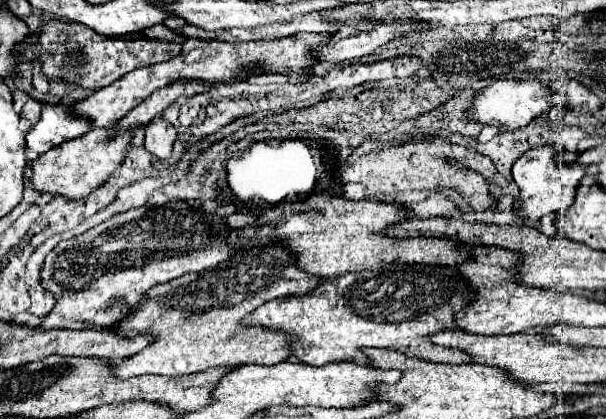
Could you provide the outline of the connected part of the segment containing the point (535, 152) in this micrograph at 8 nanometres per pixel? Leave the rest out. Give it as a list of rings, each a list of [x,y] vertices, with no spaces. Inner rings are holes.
[[[541,145],[539,149],[531,149],[529,153],[523,153],[513,165],[513,181],[519,187],[519,201],[521,201],[519,213],[521,217],[525,217],[525,221],[541,219],[551,211],[563,213],[573,203],[577,185],[581,183],[581,177],[587,173],[587,167],[577,163],[563,167],[557,163],[557,155],[559,149],[555,145]]]

